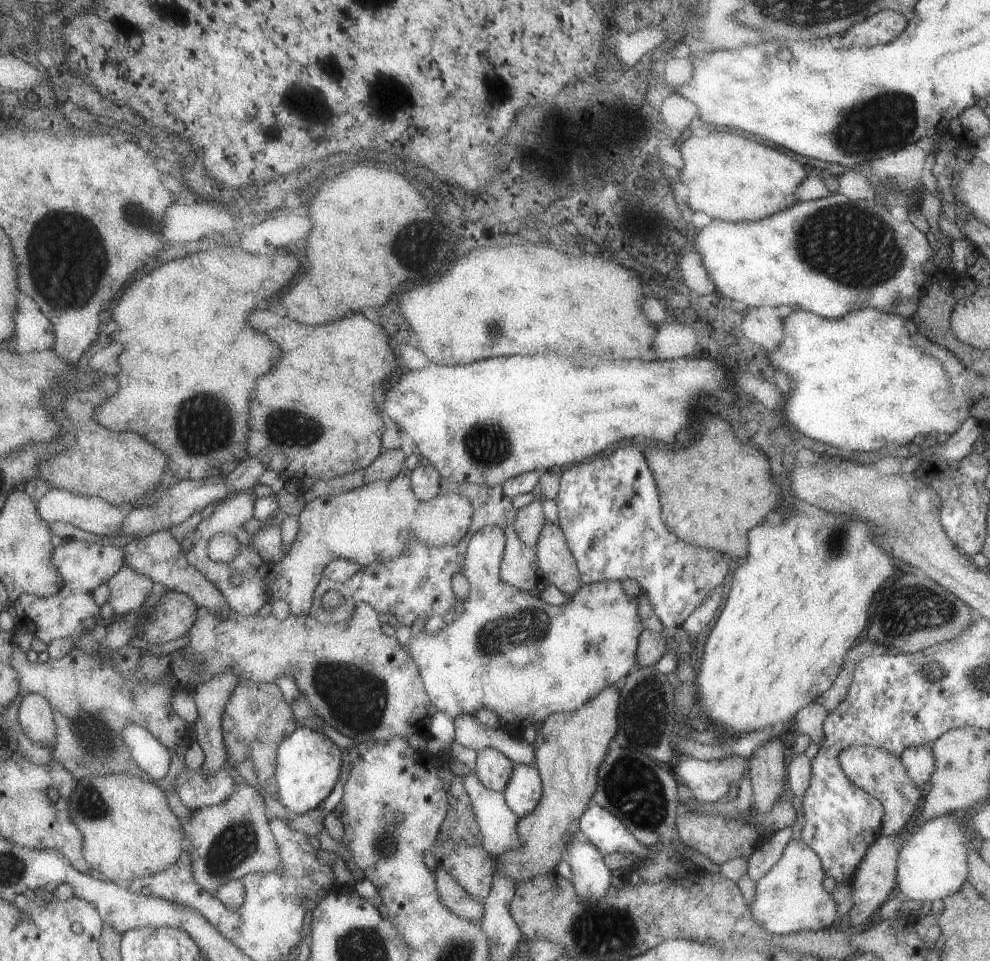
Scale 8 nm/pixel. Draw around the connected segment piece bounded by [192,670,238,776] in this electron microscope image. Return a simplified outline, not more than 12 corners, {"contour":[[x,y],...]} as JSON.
{"contour":[[233,672],[192,688],[203,776],[224,769],[220,716],[235,688]]}

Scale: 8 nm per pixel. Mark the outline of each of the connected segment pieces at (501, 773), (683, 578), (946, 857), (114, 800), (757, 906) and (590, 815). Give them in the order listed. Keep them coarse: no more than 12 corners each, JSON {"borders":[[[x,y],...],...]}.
{"borders":[[[498,750],[476,751],[473,773],[504,792],[513,763]],[[635,444],[559,475],[581,583],[635,579],[665,629],[732,564],[667,530]],[[953,813],[903,843],[895,894],[932,903],[967,881],[967,838]],[[84,776],[69,796],[80,854],[125,885],[184,858],[163,790]],[[790,840],[755,884],[751,918],[769,934],[838,918],[819,857]],[[590,800],[579,831],[602,854],[634,854],[640,845],[611,812]]]}

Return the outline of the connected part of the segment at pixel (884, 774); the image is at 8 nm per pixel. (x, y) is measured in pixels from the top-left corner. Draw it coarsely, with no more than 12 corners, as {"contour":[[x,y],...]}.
{"contour":[[859,745],[837,760],[881,803],[881,835],[904,831],[923,789],[900,758]]}

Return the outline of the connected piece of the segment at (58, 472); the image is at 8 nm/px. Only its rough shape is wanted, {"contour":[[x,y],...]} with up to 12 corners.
{"contour":[[99,374],[61,404],[75,442],[39,462],[49,489],[122,507],[151,494],[167,456],[91,421],[118,384]]}

